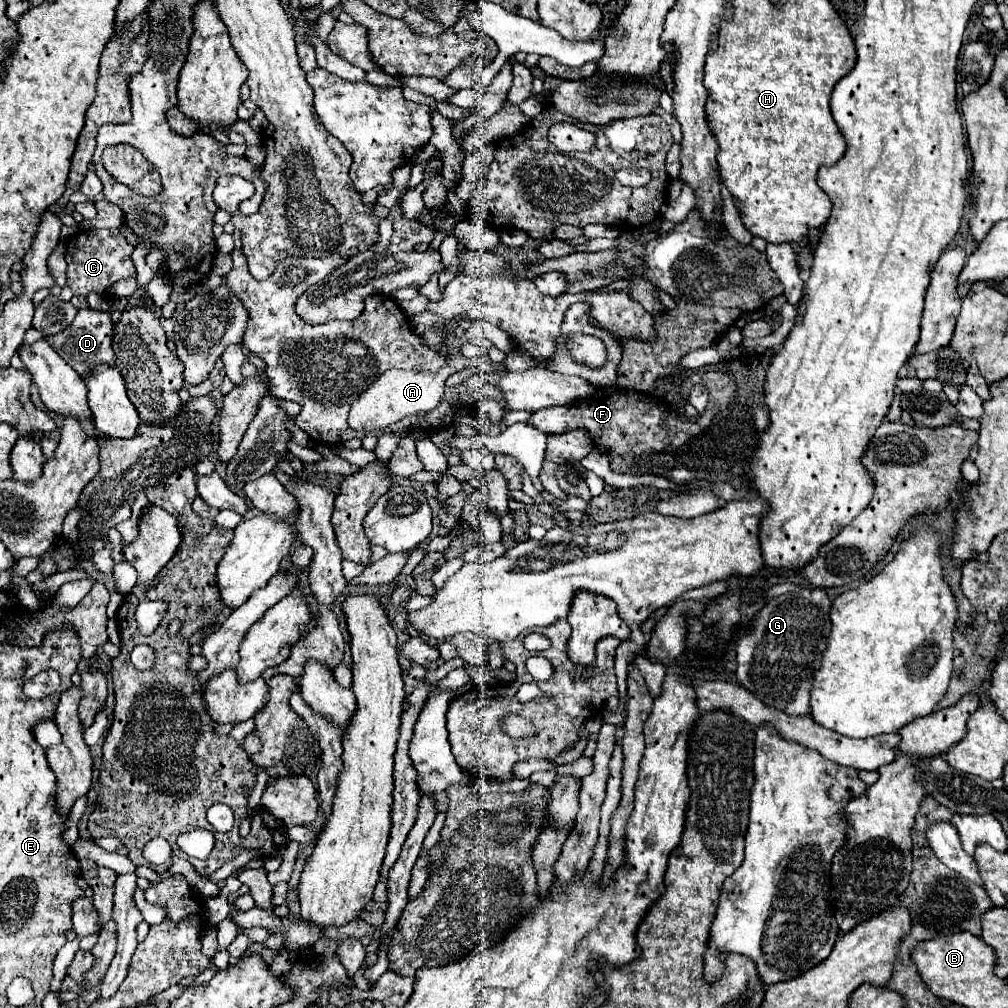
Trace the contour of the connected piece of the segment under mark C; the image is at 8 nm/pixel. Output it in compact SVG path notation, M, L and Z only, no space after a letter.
M81 230L67 242L65 262L67 262L67 286L77 296L87 296L91 292L111 296L111 286L119 280L135 278L136 269L130 256L134 247L128 244L119 230Z

